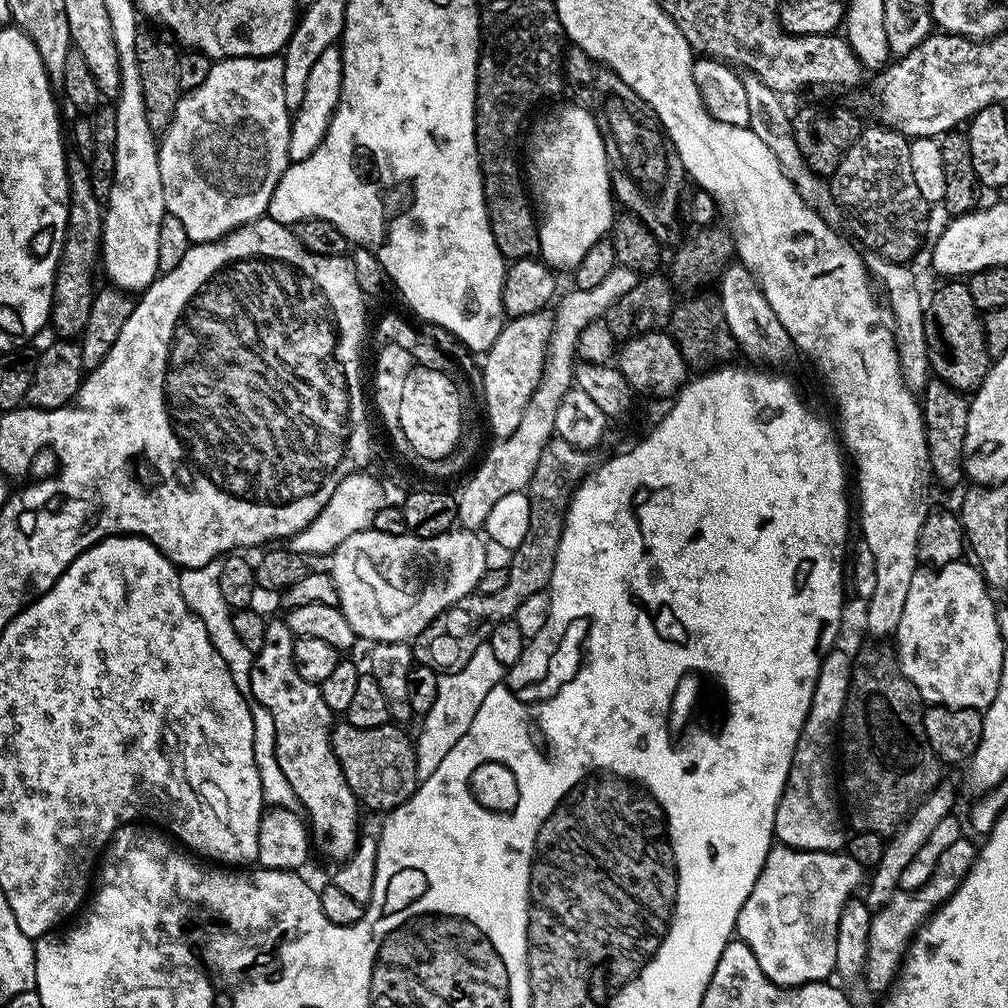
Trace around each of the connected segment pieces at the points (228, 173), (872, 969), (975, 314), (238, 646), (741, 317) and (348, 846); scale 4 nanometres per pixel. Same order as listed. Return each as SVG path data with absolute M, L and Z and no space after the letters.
M230 56L226 60L217 60L213 63L206 82L194 90L181 95L178 106L174 110L174 118L164 129L158 140L160 153L158 154L158 170L162 174L162 194L167 215L178 218L182 226L186 226L186 234L192 244L208 244L212 240L220 240L223 236L249 224L254 220L261 219L267 213L270 206L270 198L274 194L274 186L282 178L282 174L289 166L288 151L290 150L290 126L292 125L293 113L286 106L286 94L282 90L283 59L275 56Z
M962 838L954 842L954 846L949 846L938 858L938 866L934 866L934 874L916 892L897 891L888 903L879 910L873 911L868 934L868 962L866 965L866 976L871 987L880 990L880 980L888 976L888 972L896 972L893 968L888 968L892 960L896 960L896 952L900 952L900 944L909 944L904 941L904 936L908 936L908 928L912 928L912 920L924 912L924 908L929 908L935 912L949 896L955 892L960 883L964 881L964 875L968 872L968 867L972 865L968 861L968 852L977 852L978 848L972 840Z
M944 282L944 285L927 301L924 309L924 325L926 326L926 346L928 362L935 379L945 380L952 388L971 394L982 386L988 373L990 357L984 341L984 322L979 308L974 306L974 298L970 298L970 290L964 282Z
M217 558L206 562L206 566L197 568L185 568L180 572L180 593L186 598L186 606L206 626L206 634L210 634L210 642L218 654L222 654L222 662L230 670L234 678L234 686L245 696L251 697L250 673L252 673L253 652L246 650L246 645L238 639L238 633L234 630L232 621L233 609L229 608L226 598L222 598L220 589L220 575L222 574L223 559Z
M739 262L731 263L722 271L719 284L718 295L723 300L726 322L739 351L752 359L749 361L760 364L766 364L768 360L788 359L794 352L792 339L782 322L778 321L777 314L771 309L752 272Z
M332 742L276 744L276 757L278 766L282 766L282 774L286 774L286 782L290 782L294 790L299 807L304 807L303 815L310 825L311 843L313 840L320 847L321 854L335 862L347 860L362 836L362 808L342 774L342 766L334 754Z

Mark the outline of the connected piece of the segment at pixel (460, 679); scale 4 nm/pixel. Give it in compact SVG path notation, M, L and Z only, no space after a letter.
M485 641L482 646L478 646L474 657L470 658L466 666L440 676L438 698L427 716L423 717L424 729L421 730L420 737L417 735L414 740L416 765L421 780L430 778L430 774L438 770L442 758L446 758L446 754L454 750L454 742L458 742L458 738L462 738L462 734L470 730L470 722L474 722L486 694L504 679L505 671L506 666L498 661L494 650Z

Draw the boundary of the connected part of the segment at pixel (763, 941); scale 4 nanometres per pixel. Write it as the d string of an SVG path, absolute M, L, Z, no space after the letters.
M777 843L768 851L766 862L762 866L762 870L758 874L758 882L754 882L754 890L750 890L750 894L746 898L746 902L742 902L742 910L736 919L735 935L746 946L750 946L750 950L754 954L754 958L758 958L758 966L762 966L762 974L766 974L766 978L770 978L770 982L774 982L780 988L797 988L800 984L813 984L819 980L827 981L836 970L836 947L838 946L838 924L842 918L842 910L847 906L848 901L853 899L856 887L863 885L866 880L866 869L858 862L854 862L854 858L848 855L847 851L839 852L800 852L797 848L788 848L782 843Z

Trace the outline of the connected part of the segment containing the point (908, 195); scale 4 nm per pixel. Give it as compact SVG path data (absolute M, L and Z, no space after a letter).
M865 127L856 144L838 162L830 177L832 196L868 252L878 252L887 260L908 262L924 240L930 202L922 198L922 190L914 183L909 137L893 128L875 127Z

